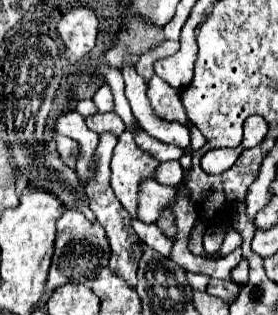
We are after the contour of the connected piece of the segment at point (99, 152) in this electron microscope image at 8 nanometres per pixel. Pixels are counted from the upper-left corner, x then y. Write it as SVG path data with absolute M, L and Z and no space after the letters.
M100 135L100 145L96 149L96 177L86 183L86 195L90 199L90 207L98 217L98 223L104 227L108 243L110 243L110 261L108 267L110 271L114 271L120 279L124 279L128 285L134 287L136 283L136 269L138 269L138 261L140 261L140 247L138 247L138 237L134 235L132 223L130 223L130 215L128 211L122 207L122 203L118 203L112 187L110 187L110 159L112 159L112 149L118 143L118 139L114 139L114 135Z

